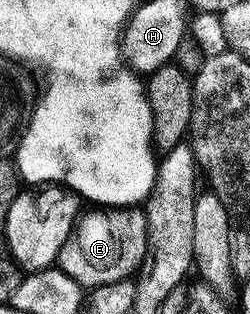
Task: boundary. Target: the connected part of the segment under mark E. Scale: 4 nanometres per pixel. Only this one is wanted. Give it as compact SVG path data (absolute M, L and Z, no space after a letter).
M96 207L93 213L85 212L77 220L72 233L60 249L58 267L70 279L74 279L81 287L109 285L129 280L144 263L148 253L148 228L144 218L144 210L140 207Z

